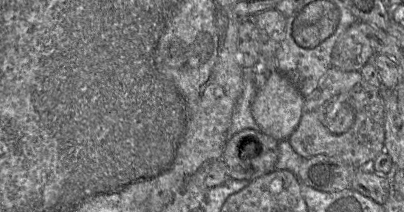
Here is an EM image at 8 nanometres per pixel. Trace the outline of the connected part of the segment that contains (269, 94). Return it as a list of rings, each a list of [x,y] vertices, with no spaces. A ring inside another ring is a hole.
[[[271,71],[253,100],[252,115],[261,132],[277,141],[288,140],[301,120],[304,100],[285,75]]]

